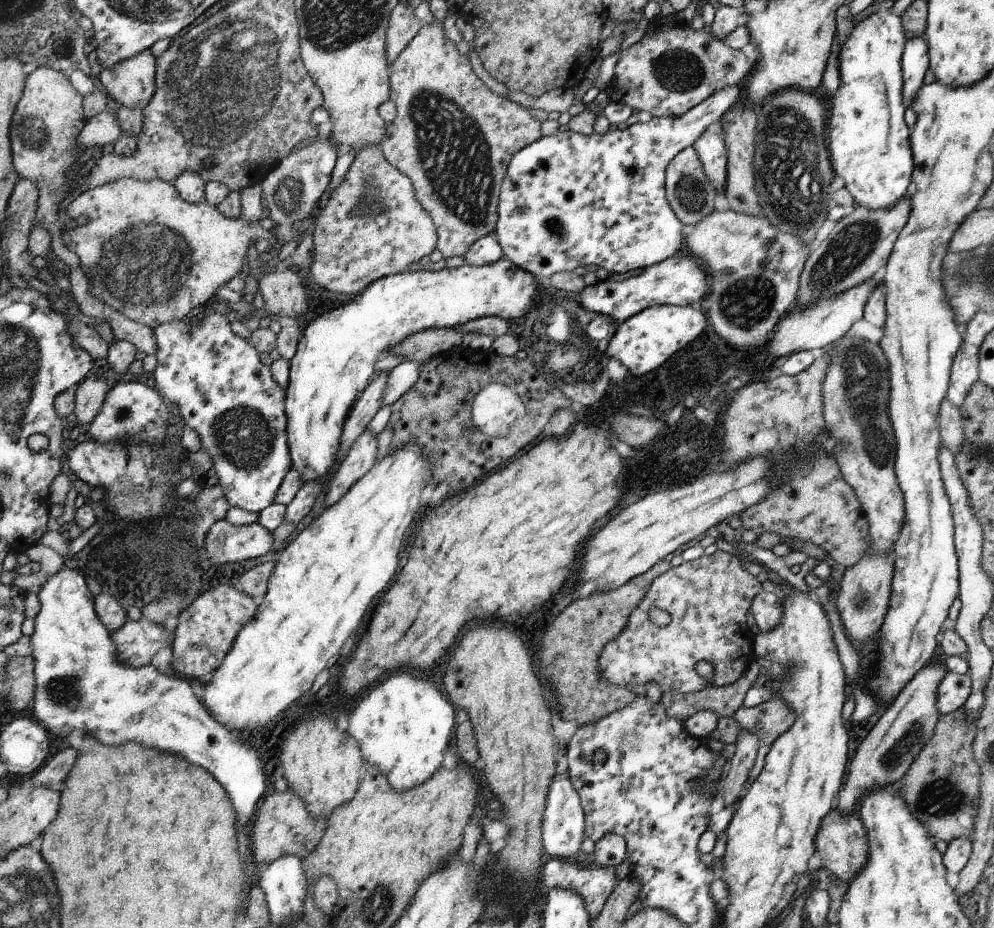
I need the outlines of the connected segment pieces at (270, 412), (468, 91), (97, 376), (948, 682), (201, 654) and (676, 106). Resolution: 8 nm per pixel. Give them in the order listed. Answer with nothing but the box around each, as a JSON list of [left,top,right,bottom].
[[152,306,292,513],[378,19,540,259],[76,370,111,426],[936,670,972,715],[170,583,256,681],[614,17,755,117]]

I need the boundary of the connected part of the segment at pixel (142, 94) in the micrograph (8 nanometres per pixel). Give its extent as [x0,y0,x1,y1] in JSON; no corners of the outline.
[100,50,158,110]

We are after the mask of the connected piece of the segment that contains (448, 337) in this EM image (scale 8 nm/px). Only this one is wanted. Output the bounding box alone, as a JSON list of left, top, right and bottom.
[389,328,463,362]

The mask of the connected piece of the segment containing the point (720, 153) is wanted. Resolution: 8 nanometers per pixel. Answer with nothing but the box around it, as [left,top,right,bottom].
[693,133,726,195]

